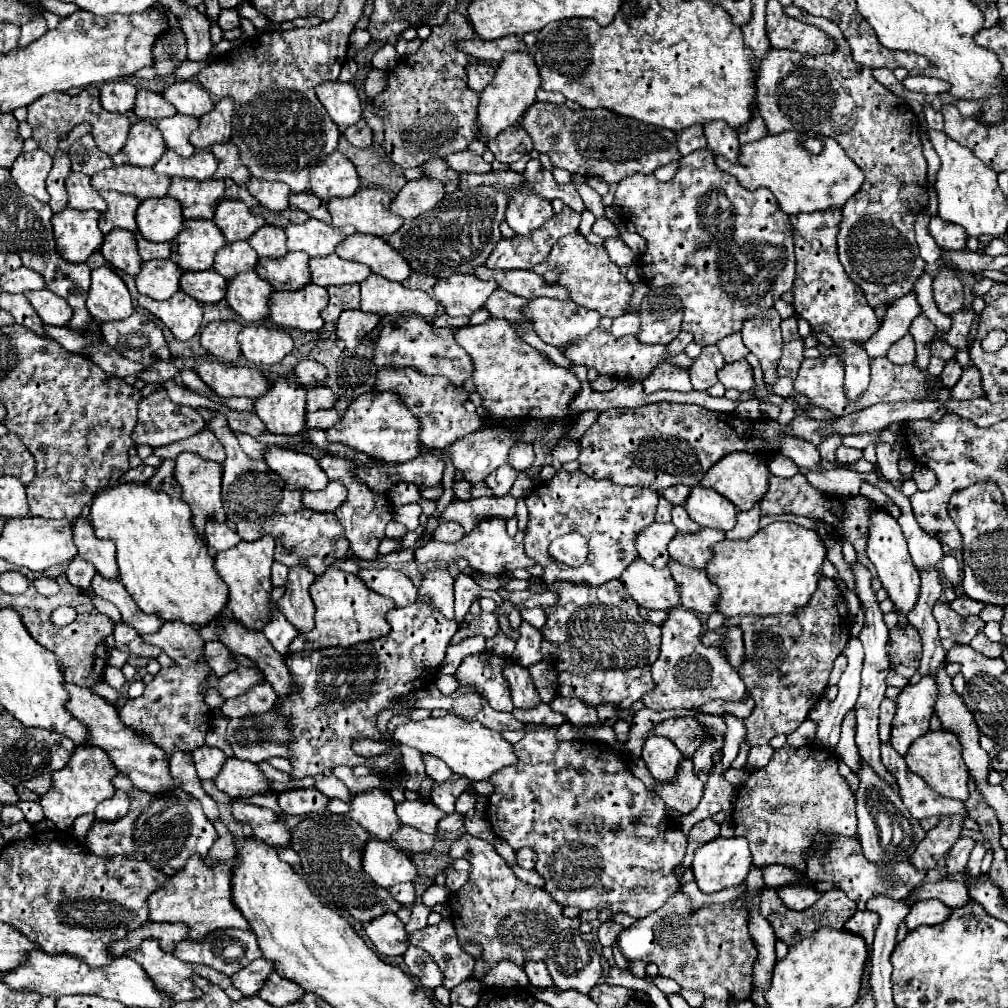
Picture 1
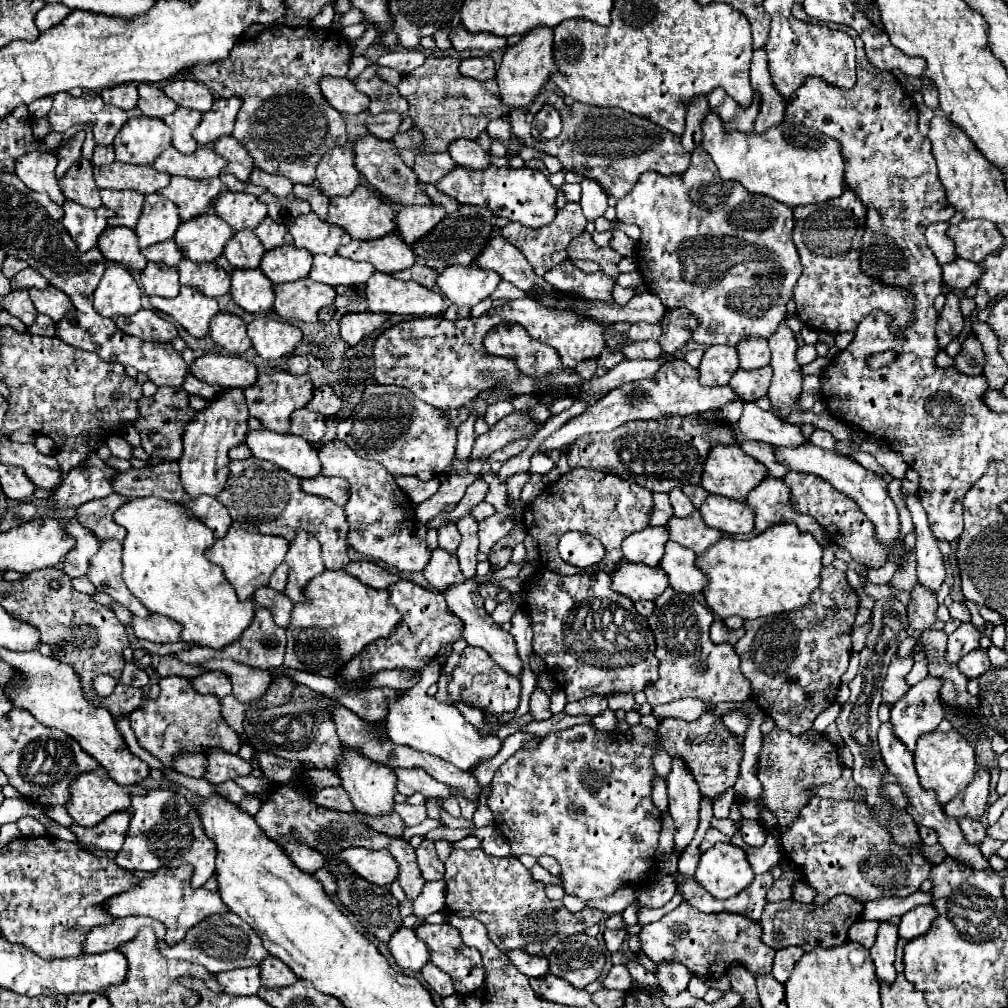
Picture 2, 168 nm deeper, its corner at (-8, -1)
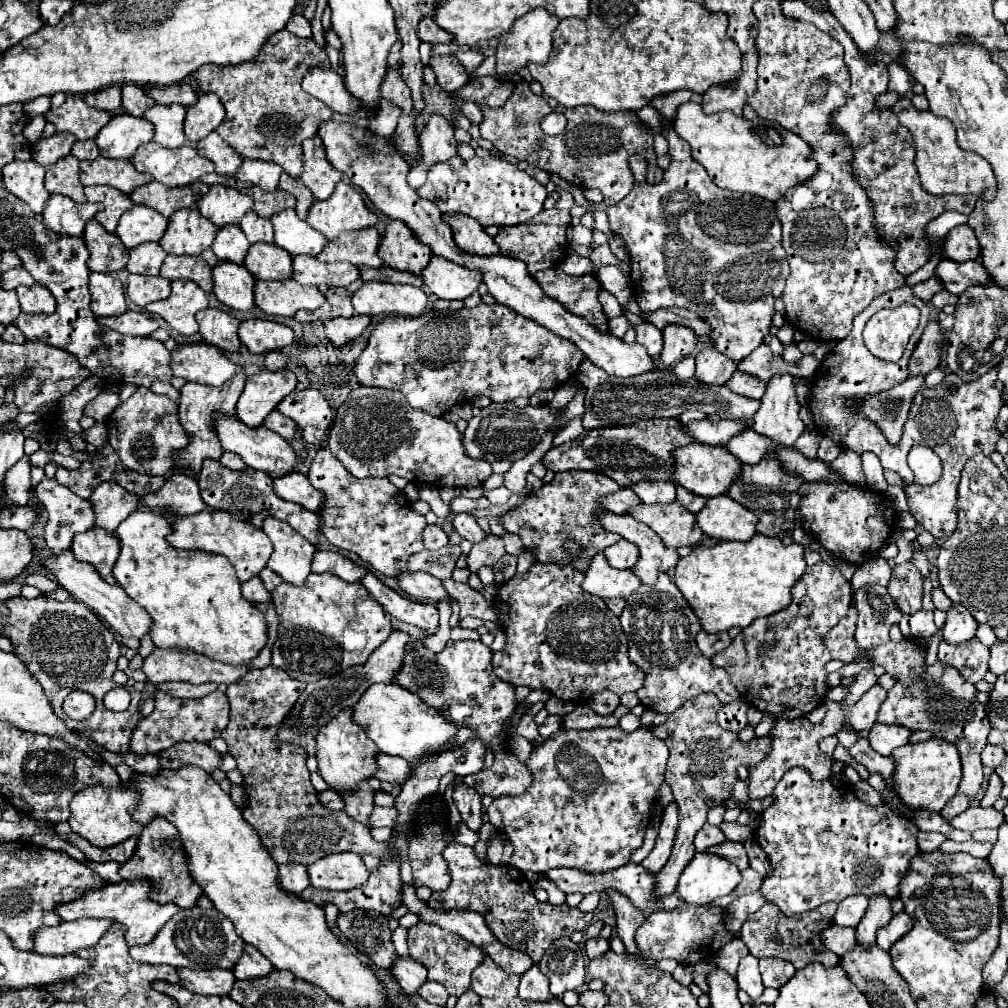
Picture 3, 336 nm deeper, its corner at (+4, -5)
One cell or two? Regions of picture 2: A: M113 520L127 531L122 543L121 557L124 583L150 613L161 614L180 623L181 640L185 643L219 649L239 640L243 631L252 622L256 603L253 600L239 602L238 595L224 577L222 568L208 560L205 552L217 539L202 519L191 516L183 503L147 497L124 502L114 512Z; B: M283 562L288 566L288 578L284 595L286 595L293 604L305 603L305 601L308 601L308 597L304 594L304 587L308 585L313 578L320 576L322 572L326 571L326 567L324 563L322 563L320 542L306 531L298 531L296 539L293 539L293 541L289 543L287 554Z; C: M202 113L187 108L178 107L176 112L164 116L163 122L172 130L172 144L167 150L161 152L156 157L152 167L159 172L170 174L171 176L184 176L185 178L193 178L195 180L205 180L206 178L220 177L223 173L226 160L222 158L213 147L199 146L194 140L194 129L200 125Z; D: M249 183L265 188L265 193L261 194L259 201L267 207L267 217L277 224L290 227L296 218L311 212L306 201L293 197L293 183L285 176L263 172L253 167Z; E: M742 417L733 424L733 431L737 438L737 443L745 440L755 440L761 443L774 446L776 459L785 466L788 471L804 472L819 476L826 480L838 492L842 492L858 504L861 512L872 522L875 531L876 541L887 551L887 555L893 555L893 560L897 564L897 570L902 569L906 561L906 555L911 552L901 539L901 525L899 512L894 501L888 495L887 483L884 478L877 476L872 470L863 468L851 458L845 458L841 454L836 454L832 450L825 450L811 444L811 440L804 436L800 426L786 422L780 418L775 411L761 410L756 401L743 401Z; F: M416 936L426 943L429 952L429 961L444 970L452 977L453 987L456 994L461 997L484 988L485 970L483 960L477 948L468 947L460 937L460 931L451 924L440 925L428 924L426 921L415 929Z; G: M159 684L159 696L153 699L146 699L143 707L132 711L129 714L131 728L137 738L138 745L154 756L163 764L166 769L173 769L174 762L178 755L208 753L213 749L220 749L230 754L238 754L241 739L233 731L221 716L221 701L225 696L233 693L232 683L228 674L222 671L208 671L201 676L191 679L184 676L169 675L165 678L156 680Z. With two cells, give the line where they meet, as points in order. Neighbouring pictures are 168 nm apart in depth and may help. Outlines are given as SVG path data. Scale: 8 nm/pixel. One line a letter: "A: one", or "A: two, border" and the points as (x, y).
A: one
B: one
C: two, border (200, 146), (191, 153), (184, 153), (175, 147), (171, 147)
D: two, border (265, 191), (270, 191), (280, 198), (292, 197)
E: two, border (810, 443), (806, 442), (798, 447), (774, 447)
F: one
G: two, border (191, 679), (191, 685), (198, 692), (209, 693), (219, 699)

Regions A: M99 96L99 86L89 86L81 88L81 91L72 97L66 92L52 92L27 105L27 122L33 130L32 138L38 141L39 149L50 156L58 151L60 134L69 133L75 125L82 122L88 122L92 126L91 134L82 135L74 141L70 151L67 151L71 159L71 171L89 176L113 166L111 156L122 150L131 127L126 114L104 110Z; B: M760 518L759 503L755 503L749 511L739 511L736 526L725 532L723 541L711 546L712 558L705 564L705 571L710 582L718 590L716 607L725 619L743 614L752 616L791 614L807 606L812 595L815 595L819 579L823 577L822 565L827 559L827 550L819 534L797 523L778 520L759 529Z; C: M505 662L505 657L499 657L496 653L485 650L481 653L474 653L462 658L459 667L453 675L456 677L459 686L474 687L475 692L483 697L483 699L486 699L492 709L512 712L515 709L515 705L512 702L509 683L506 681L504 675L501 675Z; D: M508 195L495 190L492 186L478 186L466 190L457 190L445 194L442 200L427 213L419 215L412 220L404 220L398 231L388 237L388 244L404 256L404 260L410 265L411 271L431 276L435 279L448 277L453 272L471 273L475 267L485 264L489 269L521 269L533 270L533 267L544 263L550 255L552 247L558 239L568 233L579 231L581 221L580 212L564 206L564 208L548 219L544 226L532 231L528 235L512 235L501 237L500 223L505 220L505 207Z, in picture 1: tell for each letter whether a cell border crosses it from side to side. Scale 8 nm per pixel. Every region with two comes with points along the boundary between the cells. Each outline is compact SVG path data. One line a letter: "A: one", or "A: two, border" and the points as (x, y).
A: two, border (91, 134), (95, 144), (110, 156)
B: two, border (759, 529), (747, 538), (725, 538)
C: one
D: two, border (501, 237), (484, 260), (485, 263)

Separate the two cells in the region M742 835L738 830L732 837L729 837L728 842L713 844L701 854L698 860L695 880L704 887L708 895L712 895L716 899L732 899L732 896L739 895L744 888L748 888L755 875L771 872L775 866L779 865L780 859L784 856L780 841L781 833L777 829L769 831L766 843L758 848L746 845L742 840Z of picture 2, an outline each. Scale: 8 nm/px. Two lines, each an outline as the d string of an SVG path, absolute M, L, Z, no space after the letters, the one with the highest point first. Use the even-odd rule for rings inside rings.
M777 829L776 831L769 831L766 837L766 843L758 848L751 848L749 845L746 845L742 840L742 835L738 830L732 837L729 837L729 842L735 846L744 848L748 857L748 863L755 875L771 872L775 866L779 865L780 859L784 855L780 841L781 833Z
M729 841L713 844L697 864L695 880L716 899L732 899L755 877L744 848Z

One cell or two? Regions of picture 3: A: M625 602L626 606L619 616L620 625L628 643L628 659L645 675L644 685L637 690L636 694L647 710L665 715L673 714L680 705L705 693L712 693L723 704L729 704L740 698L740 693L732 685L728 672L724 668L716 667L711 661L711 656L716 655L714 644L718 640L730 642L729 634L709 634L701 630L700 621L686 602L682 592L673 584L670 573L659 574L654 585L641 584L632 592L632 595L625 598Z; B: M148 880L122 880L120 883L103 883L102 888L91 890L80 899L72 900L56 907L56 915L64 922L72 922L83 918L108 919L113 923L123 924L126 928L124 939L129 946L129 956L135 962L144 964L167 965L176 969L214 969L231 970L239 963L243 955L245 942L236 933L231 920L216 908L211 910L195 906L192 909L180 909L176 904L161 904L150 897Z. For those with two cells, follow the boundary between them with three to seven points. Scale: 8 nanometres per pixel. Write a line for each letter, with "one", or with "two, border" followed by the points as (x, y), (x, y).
A: two, border (701, 630), (695, 636), (695, 644), (703, 655), (710, 658)
B: two, border (181, 911), (178, 911), (153, 936), (150, 942), (129, 947)

